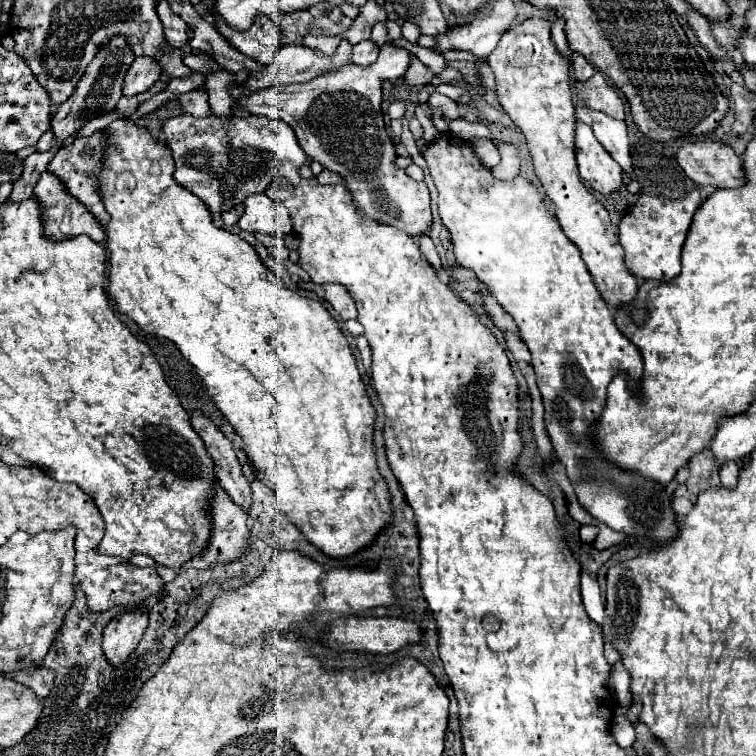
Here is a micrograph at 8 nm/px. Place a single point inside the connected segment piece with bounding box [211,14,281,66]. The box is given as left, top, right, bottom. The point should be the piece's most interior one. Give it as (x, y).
(261, 41)

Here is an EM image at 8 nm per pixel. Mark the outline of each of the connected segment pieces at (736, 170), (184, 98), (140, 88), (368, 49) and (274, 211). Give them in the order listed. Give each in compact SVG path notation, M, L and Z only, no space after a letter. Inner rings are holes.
M711 138L683 144L677 152L677 164L697 186L739 188L745 180L743 162L733 148Z
M195 88L191 92L179 94L177 102L179 102L179 110L183 114L193 114L193 116L199 116L199 118L211 116L209 98L207 98L207 92L203 88Z
M149 56L135 58L123 82L123 94L133 96L139 92L145 92L157 82L159 76L161 76L161 66L157 64L155 58L149 58Z
M363 40L359 44L353 46L353 62L363 66L363 64L371 64L377 60L377 54L379 54L379 46L373 42L373 40Z
M265 192L249 194L245 198L245 212L237 224L243 230L265 232L271 236L281 236L291 230L287 208L273 202Z

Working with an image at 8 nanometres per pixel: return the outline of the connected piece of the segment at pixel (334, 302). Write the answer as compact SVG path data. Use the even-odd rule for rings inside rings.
M305 282L307 290L313 290L317 296L325 298L343 320L351 320L357 318L357 308L355 302L351 298L351 294L347 292L347 288L343 288L341 284L315 284L315 282Z

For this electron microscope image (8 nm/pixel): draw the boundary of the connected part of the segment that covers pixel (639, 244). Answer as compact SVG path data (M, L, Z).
M693 188L683 198L663 198L639 194L637 204L619 222L619 240L625 248L627 268L639 278L653 278L661 282L673 280L681 272L681 248L693 220L695 210L703 202L701 190Z

